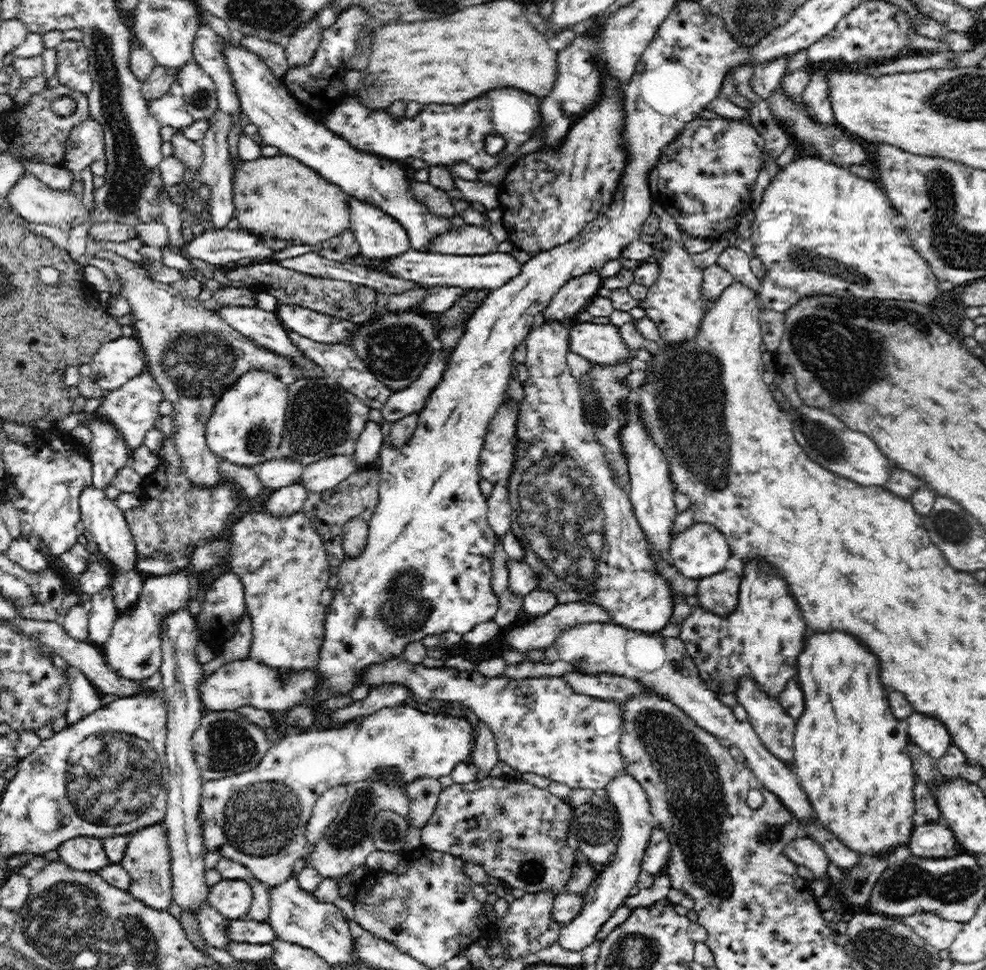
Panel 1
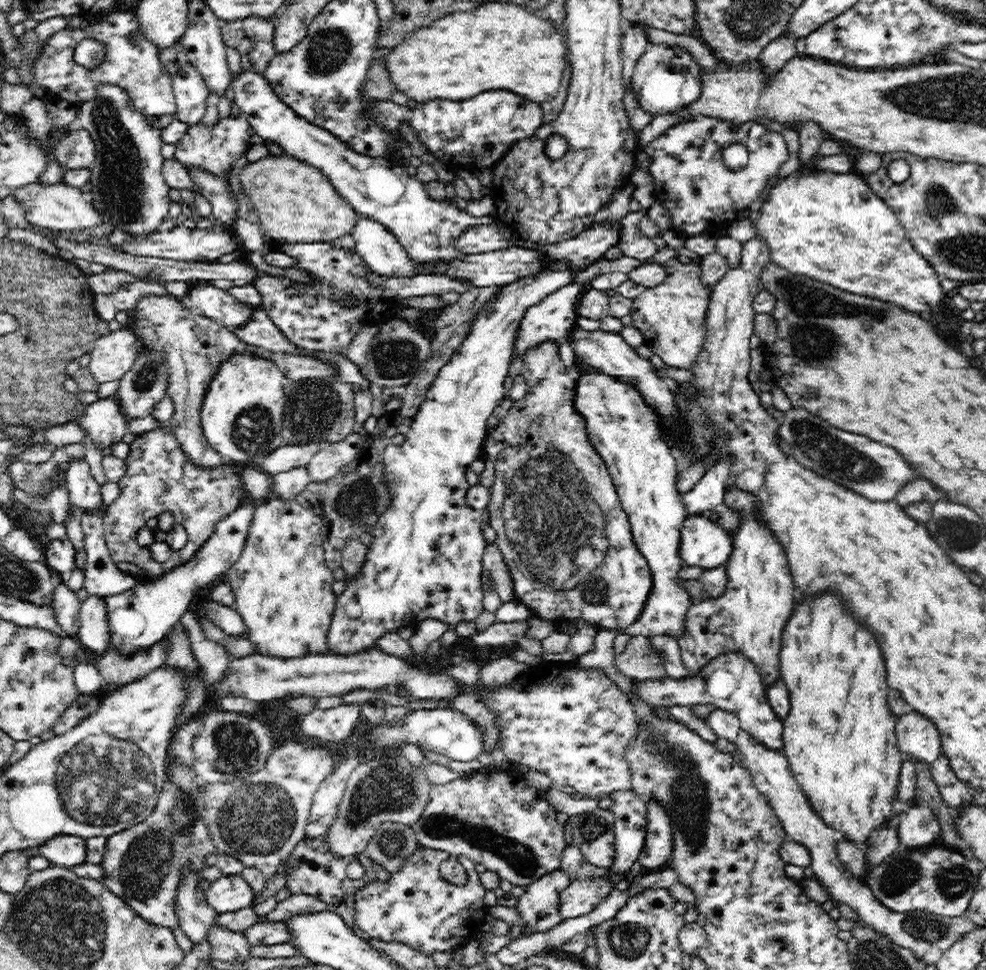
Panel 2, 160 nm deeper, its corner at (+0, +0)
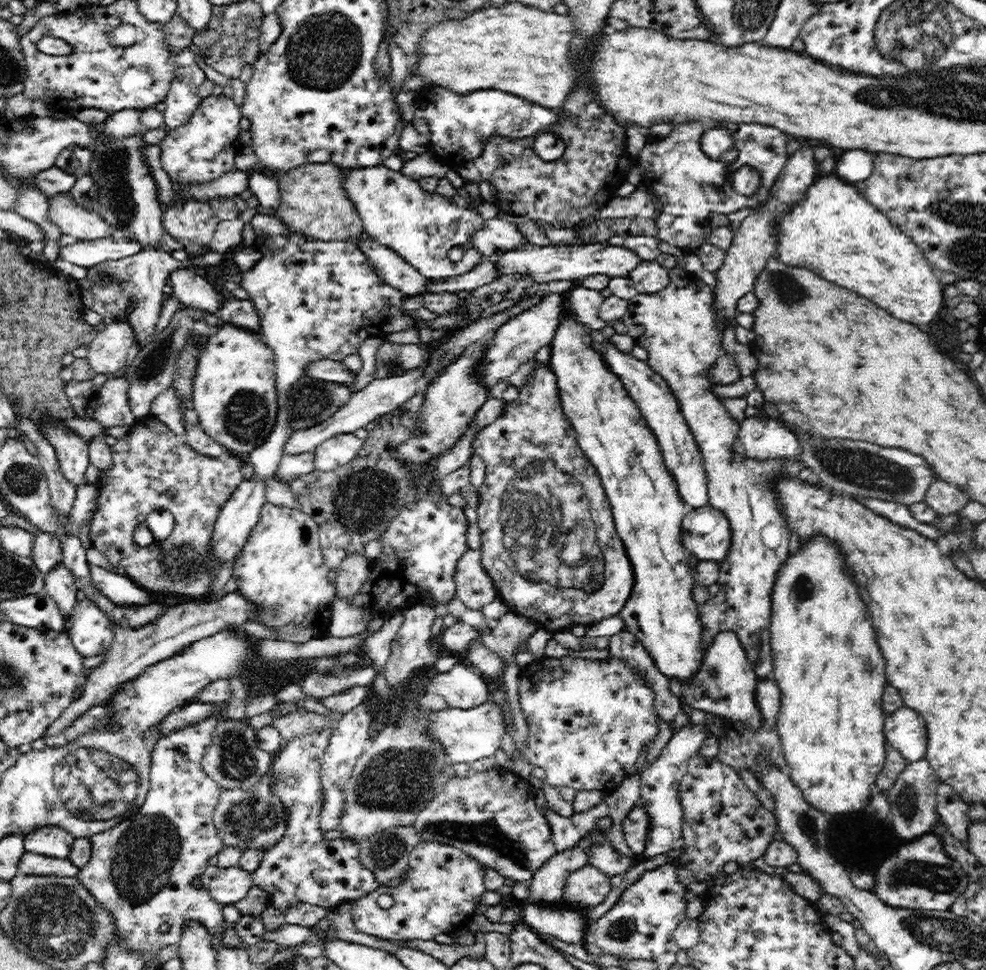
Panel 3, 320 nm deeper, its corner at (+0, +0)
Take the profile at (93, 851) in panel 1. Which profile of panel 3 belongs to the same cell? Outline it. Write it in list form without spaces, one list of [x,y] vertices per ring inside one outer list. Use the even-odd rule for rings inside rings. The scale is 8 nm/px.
[[[56,825],[37,828],[24,837],[31,853],[59,859],[67,858],[74,839],[68,831]]]

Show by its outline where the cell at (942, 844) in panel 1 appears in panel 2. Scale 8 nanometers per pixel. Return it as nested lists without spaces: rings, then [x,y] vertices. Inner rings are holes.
[[[912,804],[906,812],[898,813],[896,817],[902,849],[925,849],[939,844],[939,822],[930,808]]]

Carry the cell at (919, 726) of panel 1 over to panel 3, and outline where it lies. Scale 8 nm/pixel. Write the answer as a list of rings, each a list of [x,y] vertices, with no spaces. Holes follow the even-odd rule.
[[[898,708],[885,716],[887,744],[908,762],[926,759],[928,729],[924,719],[911,708]]]

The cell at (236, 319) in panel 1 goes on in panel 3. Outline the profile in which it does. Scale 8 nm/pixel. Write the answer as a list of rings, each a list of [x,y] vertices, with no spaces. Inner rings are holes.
[[[180,268],[168,276],[173,294],[186,306],[217,315],[226,300],[227,293],[216,288],[211,280],[196,276],[193,268]]]

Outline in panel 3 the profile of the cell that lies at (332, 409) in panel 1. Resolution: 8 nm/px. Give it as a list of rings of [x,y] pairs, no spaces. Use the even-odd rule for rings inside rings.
[[[301,376],[288,393],[286,411],[291,432],[329,419],[352,395],[351,388],[345,385]]]

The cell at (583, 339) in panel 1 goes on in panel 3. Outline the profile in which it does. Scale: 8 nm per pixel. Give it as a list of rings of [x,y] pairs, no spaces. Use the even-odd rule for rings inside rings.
[[[604,343],[602,360],[618,378],[624,389],[631,396],[632,401],[640,409],[646,424],[657,437],[666,468],[674,477],[681,499],[689,509],[696,509],[709,504],[707,474],[704,468],[702,453],[698,448],[697,440],[681,413],[681,407],[670,386],[646,361],[636,359],[631,353],[620,352],[613,344]]]

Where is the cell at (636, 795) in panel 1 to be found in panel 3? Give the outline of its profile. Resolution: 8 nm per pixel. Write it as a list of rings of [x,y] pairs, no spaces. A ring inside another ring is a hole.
[[[640,804],[622,820],[622,832],[630,849],[636,856],[642,857],[652,830],[650,830],[650,816]]]

